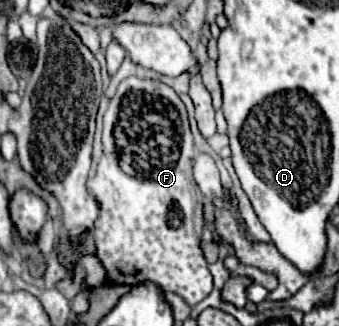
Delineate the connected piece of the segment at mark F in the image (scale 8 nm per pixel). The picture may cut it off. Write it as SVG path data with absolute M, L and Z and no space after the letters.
M127 77L121 81L121 85L117 87L115 97L109 103L109 109L105 111L103 117L103 157L97 165L95 177L87 181L87 191L91 193L91 197L99 203L99 217L95 221L95 245L97 245L97 259L103 263L105 271L107 271L107 279L111 283L123 283L123 285L135 285L141 283L143 279L151 279L157 285L161 285L165 291L177 293L183 299L187 299L187 303L193 307L199 301L203 301L211 289L213 289L213 277L207 269L207 261L201 249L201 227L203 227L203 193L199 191L195 179L193 179L193 159L195 159L195 145L193 145L193 135L189 129L189 119L187 119L187 109L183 105L183 101L179 99L179 95L165 83L161 81L153 81L153 79L139 79L139 77Z

